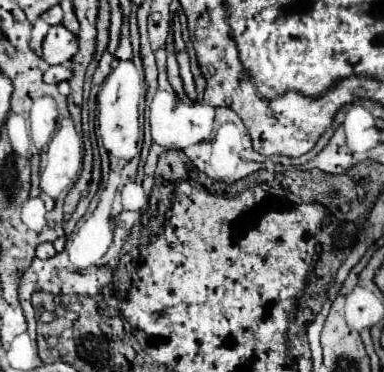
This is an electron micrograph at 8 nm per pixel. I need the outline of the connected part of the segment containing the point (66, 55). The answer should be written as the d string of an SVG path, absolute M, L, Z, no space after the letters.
M64 25L50 27L42 43L42 57L48 65L60 65L64 61L70 61L76 55L76 51L78 39Z

